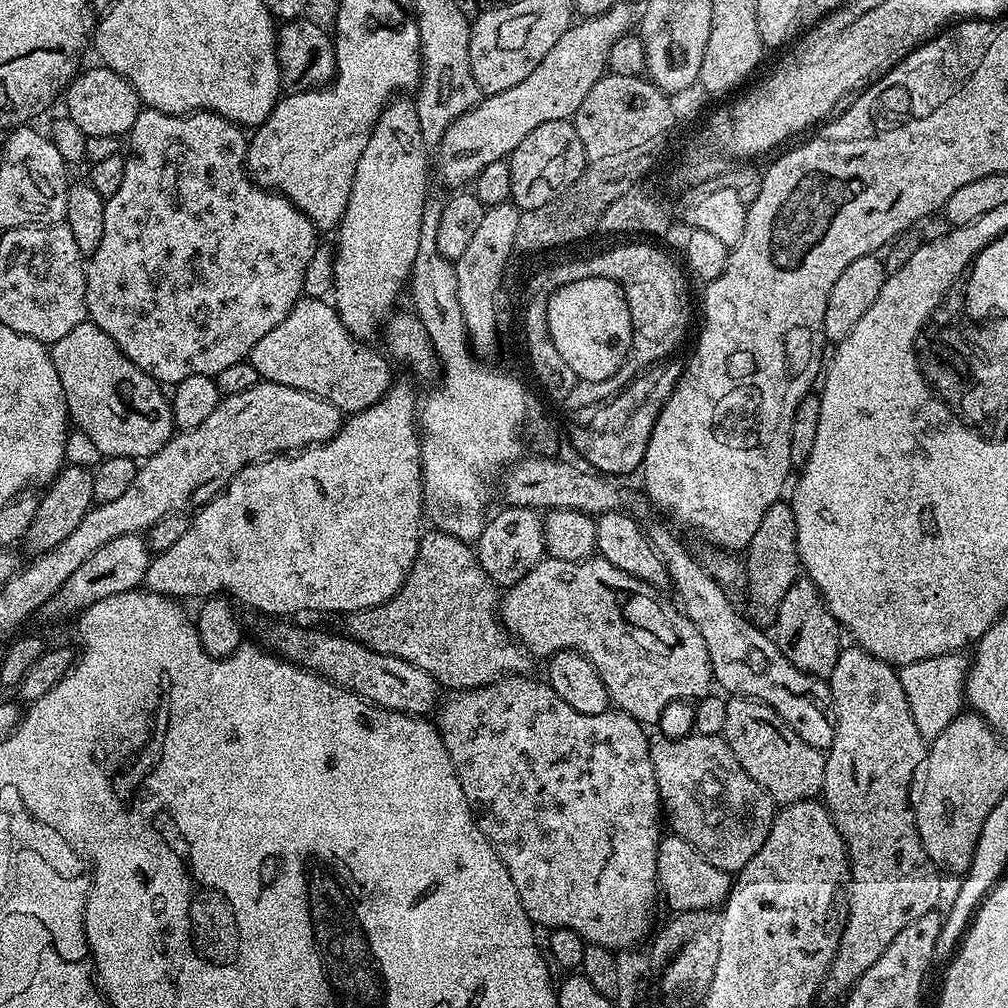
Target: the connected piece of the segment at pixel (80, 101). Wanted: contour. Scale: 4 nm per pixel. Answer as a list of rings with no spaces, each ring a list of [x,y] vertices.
[[[95,66],[96,68],[85,67],[66,89],[66,100],[68,96],[68,112],[67,119],[74,122],[74,126],[78,126],[78,130],[82,130],[85,136],[115,136],[123,137],[134,126],[134,118],[138,118],[138,114],[142,110],[142,101],[137,96],[132,85],[126,83],[117,72],[111,72],[110,69],[103,66]]]

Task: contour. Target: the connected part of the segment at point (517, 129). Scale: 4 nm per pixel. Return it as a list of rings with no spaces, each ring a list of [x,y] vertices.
[[[624,2],[610,6],[610,10],[597,16],[577,19],[564,31],[562,38],[558,38],[558,42],[554,42],[550,54],[546,54],[546,58],[542,58],[542,62],[538,62],[538,66],[534,66],[533,72],[526,78],[522,78],[522,82],[518,82],[518,86],[510,86],[510,90],[502,90],[493,96],[485,95],[476,107],[459,116],[448,127],[438,146],[437,152],[440,153],[437,156],[435,153],[434,156],[435,171],[437,168],[441,178],[448,184],[467,185],[464,183],[467,180],[468,183],[475,181],[476,175],[486,166],[490,166],[490,162],[498,162],[511,156],[512,151],[518,146],[518,142],[522,142],[522,138],[526,138],[526,134],[538,130],[538,126],[542,126],[542,122],[572,120],[578,106],[582,106],[582,98],[586,98],[586,94],[590,94],[594,82],[598,82],[606,75],[610,46],[614,46],[614,42],[618,38],[629,35],[633,28],[632,8]]]

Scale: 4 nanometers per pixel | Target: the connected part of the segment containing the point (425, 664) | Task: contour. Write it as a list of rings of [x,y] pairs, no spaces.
[[[428,530],[421,535],[420,549],[416,555],[416,561],[398,594],[394,594],[386,602],[382,602],[378,606],[367,608],[365,612],[349,612],[343,617],[343,620],[345,628],[343,628],[343,631],[346,633],[349,640],[356,640],[378,654],[386,654],[387,656],[393,656],[394,658],[402,658],[406,662],[410,662],[414,666],[426,670],[426,674],[430,674],[437,685],[444,687],[445,684],[445,689],[448,690],[484,688],[487,684],[493,684],[495,680],[499,680],[502,676],[528,674],[533,671],[531,668],[534,660],[528,649],[525,648],[523,644],[517,642],[508,633],[507,628],[500,623],[500,614],[498,611],[498,585],[496,585],[486,574],[486,570],[482,570],[482,566],[476,561],[475,551],[473,551],[465,541],[458,540],[450,534],[446,534],[439,530]]]

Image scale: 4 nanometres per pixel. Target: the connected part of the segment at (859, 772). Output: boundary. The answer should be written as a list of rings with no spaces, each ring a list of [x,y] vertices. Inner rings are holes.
[[[859,646],[851,647],[845,647],[841,651],[838,662],[834,662],[834,670],[826,677],[828,690],[832,694],[832,711],[836,717],[836,733],[832,739],[832,744],[826,749],[824,758],[826,762],[826,778],[824,779],[824,790],[822,793],[823,803],[826,805],[829,814],[832,816],[832,821],[836,824],[837,830],[840,831],[844,839],[850,865],[850,879],[846,885],[848,908],[846,904],[846,919],[844,921],[844,929],[842,930],[842,938],[822,985],[823,995],[841,995],[840,997],[843,997],[851,989],[859,976],[866,974],[866,970],[870,970],[870,966],[874,966],[874,962],[878,962],[878,958],[882,958],[882,953],[886,951],[886,946],[890,946],[890,942],[894,942],[894,937],[905,926],[910,926],[910,922],[922,918],[922,914],[931,912],[937,907],[936,903],[940,900],[940,876],[942,877],[941,869],[936,867],[935,862],[928,857],[926,850],[922,846],[920,835],[916,829],[916,819],[912,813],[912,804],[908,801],[908,792],[912,789],[912,775],[918,766],[918,762],[922,762],[926,751],[926,742],[922,738],[922,734],[918,734],[918,726],[914,722],[914,714],[906,702],[906,690],[902,690],[900,673],[893,665],[886,663],[885,660],[879,660],[877,656],[871,656],[863,648]]]

